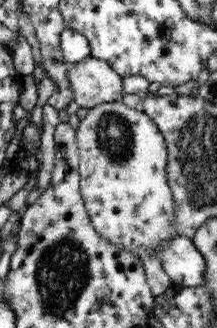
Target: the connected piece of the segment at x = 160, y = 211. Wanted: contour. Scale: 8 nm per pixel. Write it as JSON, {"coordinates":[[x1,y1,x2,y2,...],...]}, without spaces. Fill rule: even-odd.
{"coordinates":[[122,101,100,103,88,110,85,119,79,123,76,142,80,154,80,192,91,227,111,246,136,255,153,295,161,295,172,284,163,268,162,254,171,239,179,236,175,196,167,170,169,154,163,132,141,108,129,108]]}

